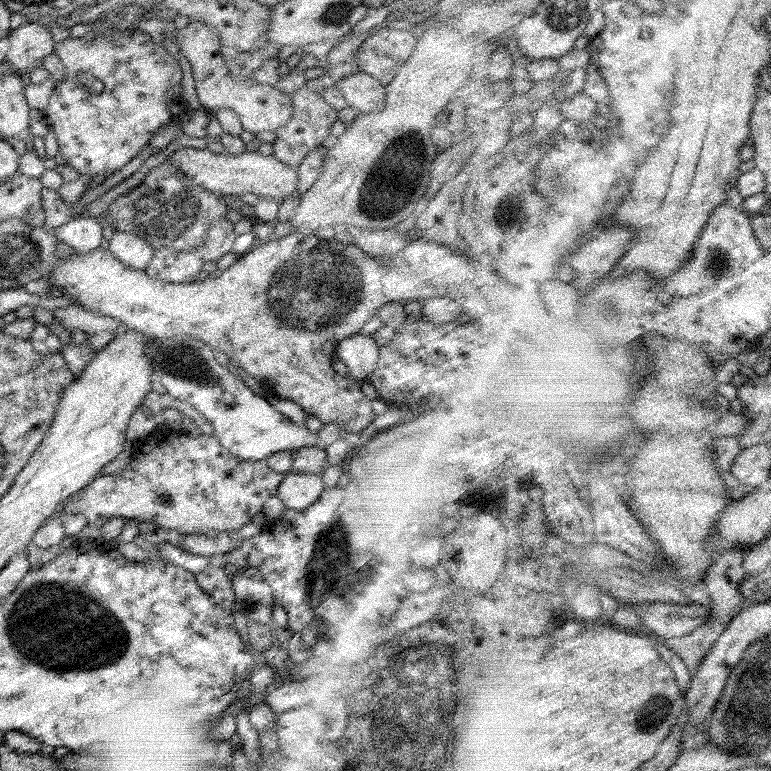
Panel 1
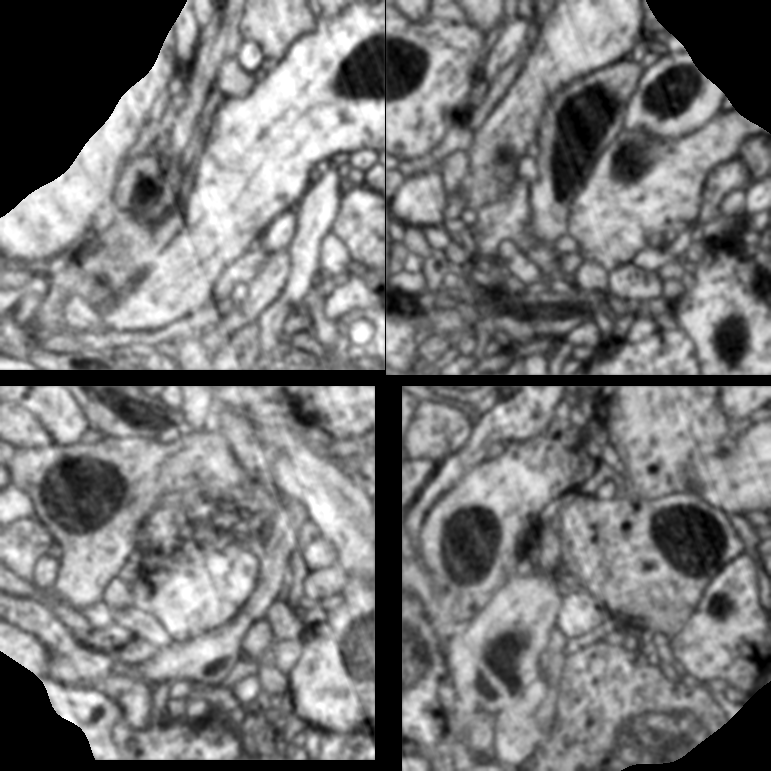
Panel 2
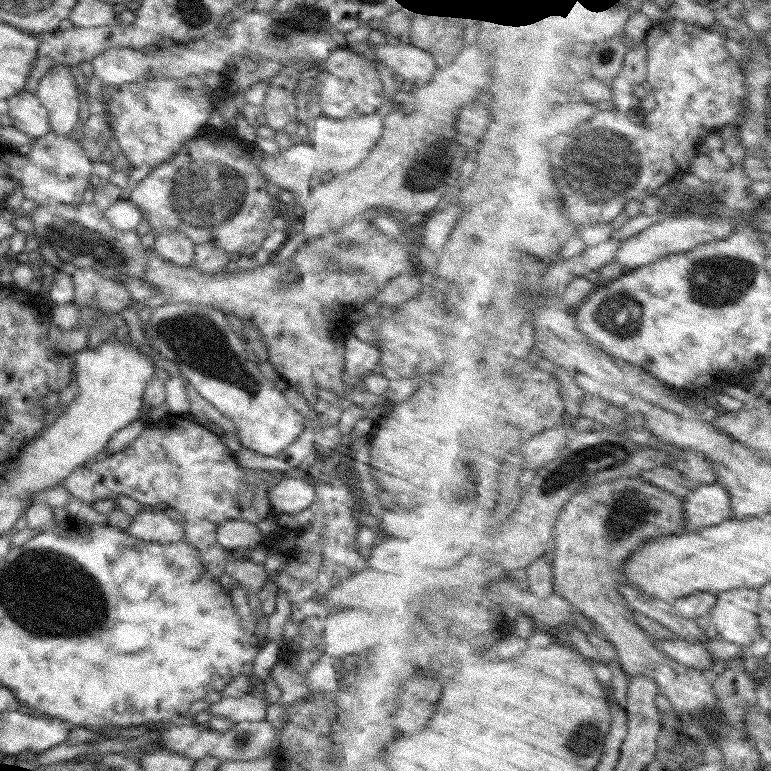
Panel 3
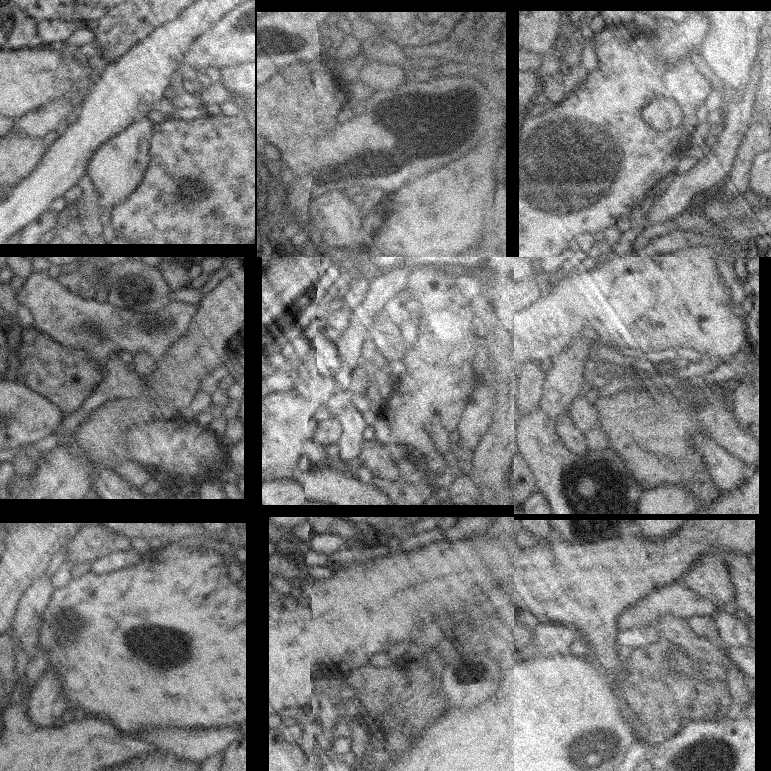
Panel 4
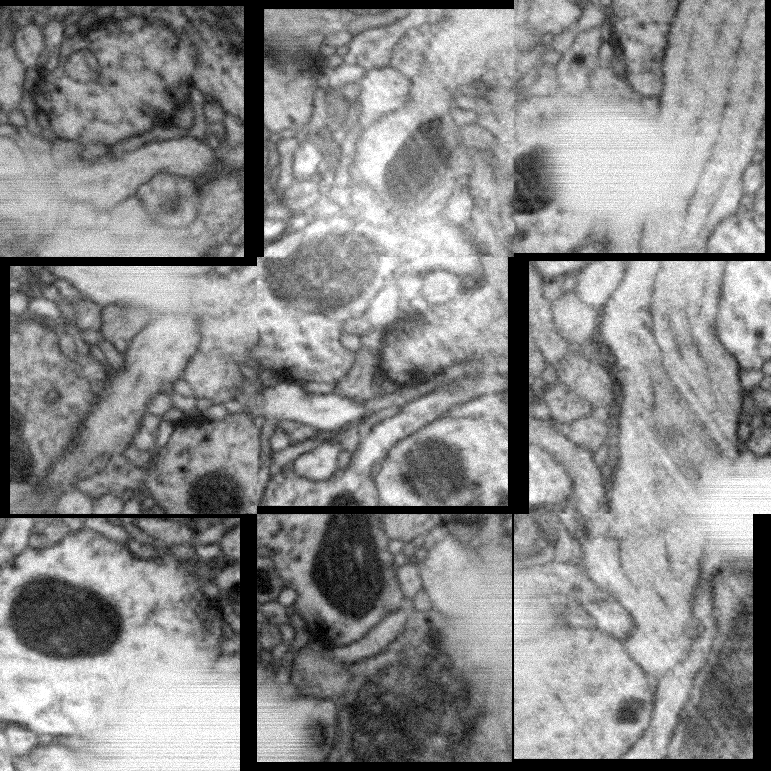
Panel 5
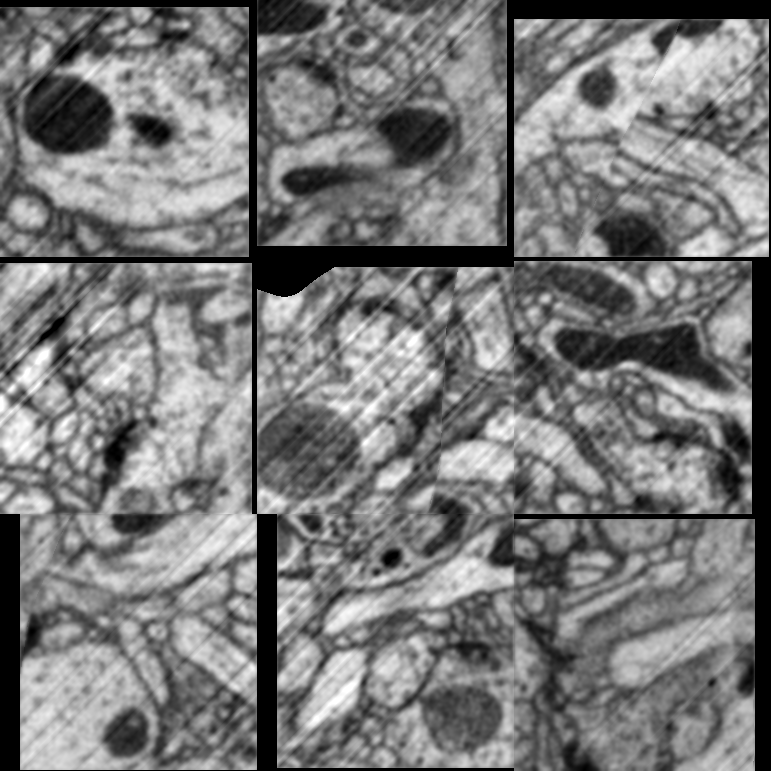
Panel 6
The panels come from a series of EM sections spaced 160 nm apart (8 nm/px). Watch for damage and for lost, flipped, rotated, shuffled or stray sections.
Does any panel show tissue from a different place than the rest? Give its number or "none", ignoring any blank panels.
none

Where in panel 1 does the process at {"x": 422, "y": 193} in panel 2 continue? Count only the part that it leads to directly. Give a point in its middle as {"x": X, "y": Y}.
{"x": 298, "y": 491}

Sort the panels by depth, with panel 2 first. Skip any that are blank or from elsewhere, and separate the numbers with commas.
2, 4, 6, 3, 1, 5

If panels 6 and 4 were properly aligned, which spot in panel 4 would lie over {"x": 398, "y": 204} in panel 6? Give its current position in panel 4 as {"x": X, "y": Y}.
{"x": 402, "y": 195}

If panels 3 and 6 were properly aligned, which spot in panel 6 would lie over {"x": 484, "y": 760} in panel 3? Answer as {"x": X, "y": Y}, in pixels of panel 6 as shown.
{"x": 40, "y": 753}

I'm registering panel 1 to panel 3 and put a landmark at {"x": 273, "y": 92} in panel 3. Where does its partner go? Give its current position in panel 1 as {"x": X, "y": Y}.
{"x": 223, "y": 100}

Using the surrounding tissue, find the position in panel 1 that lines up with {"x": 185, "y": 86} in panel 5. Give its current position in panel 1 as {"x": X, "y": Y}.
{"x": 184, "y": 97}

